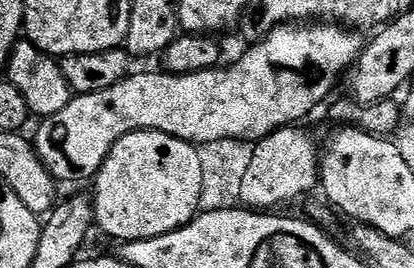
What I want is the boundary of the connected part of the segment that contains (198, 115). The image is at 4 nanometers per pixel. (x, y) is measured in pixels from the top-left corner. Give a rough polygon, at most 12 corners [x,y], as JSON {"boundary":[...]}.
{"boundary":[[281,24],[229,68],[133,71],[39,121],[58,182],[131,132],[187,144],[296,126],[364,51]]}

